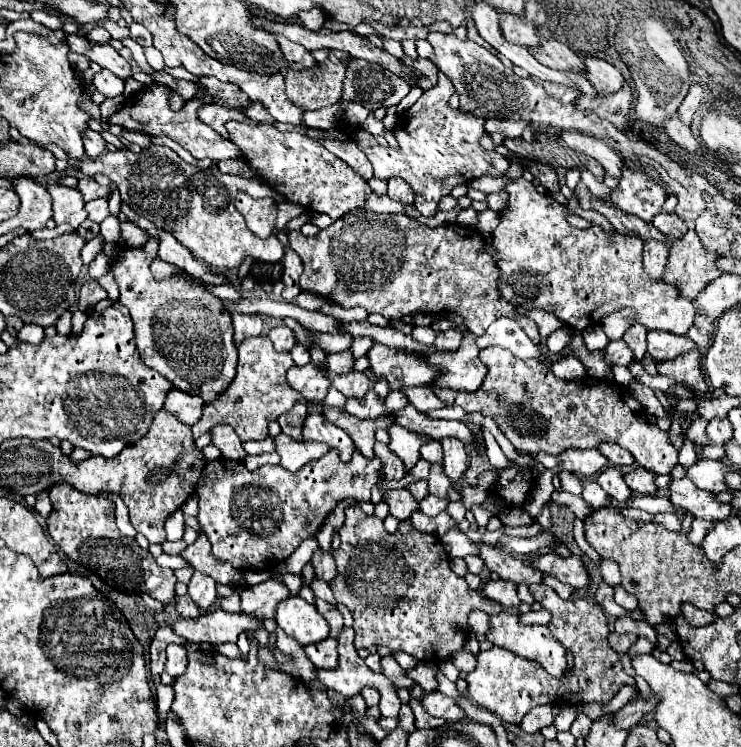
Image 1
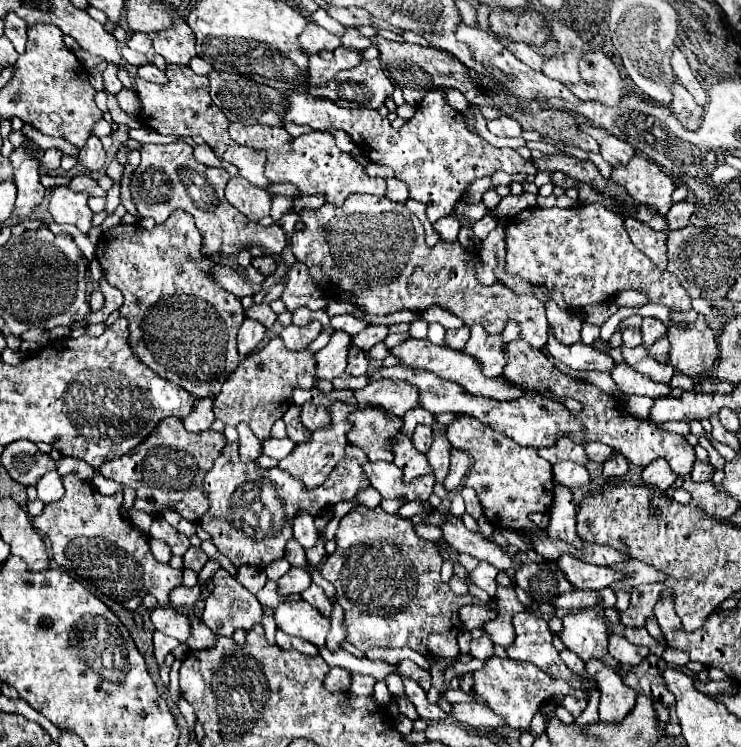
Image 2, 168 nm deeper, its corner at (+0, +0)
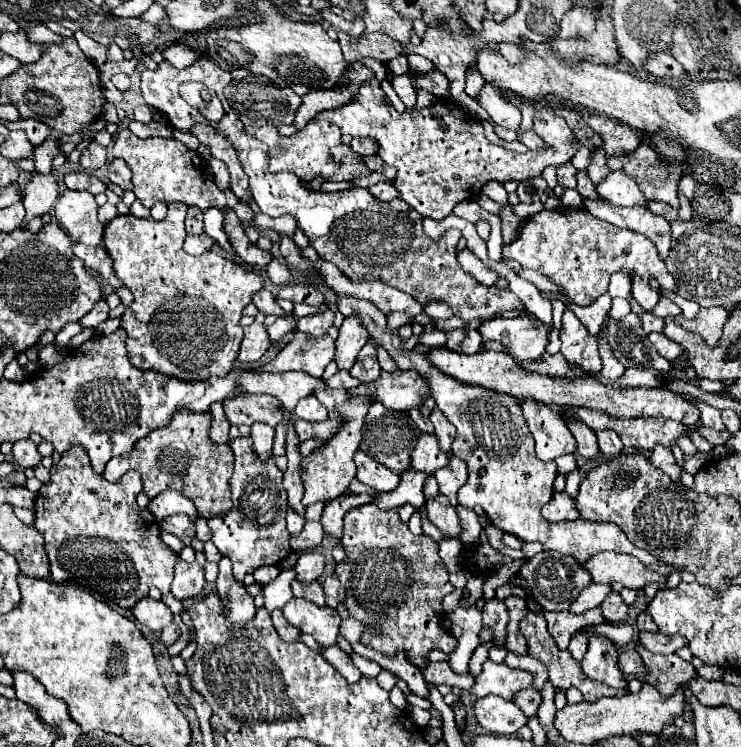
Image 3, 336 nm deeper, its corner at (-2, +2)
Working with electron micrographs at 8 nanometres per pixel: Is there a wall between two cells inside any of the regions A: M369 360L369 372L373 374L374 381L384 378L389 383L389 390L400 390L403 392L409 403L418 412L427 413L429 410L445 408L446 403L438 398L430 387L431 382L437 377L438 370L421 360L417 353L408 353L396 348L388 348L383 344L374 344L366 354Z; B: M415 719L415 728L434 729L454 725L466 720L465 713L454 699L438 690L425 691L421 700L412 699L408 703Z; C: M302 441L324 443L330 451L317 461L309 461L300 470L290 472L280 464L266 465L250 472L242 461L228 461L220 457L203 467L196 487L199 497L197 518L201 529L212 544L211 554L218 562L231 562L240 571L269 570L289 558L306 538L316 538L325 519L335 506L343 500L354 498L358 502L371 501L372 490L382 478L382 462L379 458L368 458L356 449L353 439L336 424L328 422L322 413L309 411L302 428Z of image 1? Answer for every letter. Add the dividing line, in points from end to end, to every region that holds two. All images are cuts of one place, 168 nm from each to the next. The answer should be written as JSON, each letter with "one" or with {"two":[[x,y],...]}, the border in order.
{"A":{"two":[[429,385],[403,385],[400,389]]},"B":{"two":[[420,700],[420,703],[430,715],[440,717],[448,722]]},"C":{"two":[[356,449],[346,462],[337,457],[335,450],[330,450]]}}

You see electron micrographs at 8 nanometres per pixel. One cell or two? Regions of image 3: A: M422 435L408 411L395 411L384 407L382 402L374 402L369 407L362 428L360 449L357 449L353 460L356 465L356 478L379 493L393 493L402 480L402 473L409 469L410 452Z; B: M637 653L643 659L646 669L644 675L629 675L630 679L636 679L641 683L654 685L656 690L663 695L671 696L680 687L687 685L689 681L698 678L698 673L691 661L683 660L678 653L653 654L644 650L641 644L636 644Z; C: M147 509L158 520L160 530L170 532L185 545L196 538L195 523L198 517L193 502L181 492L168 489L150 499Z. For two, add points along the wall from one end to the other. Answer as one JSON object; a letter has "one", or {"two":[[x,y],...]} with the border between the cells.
{"A":{"two":[[360,449],[380,463],[401,473]]},"B":"one","C":{"two":[[158,521],[166,515],[182,513],[193,522]]}}

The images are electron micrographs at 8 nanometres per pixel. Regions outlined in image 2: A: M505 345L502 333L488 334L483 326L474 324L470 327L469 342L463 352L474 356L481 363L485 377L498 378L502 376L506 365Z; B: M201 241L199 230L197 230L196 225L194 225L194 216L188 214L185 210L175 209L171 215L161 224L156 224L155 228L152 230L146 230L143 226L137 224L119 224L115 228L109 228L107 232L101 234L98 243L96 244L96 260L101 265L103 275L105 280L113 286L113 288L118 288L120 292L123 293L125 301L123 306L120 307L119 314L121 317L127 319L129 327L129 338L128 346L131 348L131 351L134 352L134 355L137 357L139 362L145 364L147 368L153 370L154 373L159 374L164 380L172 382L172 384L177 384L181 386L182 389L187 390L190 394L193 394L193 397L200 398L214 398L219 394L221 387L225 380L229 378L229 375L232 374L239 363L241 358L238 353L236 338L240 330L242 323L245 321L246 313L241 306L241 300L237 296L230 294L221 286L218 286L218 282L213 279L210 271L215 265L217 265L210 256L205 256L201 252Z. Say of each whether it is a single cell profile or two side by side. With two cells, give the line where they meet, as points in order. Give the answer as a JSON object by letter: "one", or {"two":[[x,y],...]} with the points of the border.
{"A":"one","B":"one"}

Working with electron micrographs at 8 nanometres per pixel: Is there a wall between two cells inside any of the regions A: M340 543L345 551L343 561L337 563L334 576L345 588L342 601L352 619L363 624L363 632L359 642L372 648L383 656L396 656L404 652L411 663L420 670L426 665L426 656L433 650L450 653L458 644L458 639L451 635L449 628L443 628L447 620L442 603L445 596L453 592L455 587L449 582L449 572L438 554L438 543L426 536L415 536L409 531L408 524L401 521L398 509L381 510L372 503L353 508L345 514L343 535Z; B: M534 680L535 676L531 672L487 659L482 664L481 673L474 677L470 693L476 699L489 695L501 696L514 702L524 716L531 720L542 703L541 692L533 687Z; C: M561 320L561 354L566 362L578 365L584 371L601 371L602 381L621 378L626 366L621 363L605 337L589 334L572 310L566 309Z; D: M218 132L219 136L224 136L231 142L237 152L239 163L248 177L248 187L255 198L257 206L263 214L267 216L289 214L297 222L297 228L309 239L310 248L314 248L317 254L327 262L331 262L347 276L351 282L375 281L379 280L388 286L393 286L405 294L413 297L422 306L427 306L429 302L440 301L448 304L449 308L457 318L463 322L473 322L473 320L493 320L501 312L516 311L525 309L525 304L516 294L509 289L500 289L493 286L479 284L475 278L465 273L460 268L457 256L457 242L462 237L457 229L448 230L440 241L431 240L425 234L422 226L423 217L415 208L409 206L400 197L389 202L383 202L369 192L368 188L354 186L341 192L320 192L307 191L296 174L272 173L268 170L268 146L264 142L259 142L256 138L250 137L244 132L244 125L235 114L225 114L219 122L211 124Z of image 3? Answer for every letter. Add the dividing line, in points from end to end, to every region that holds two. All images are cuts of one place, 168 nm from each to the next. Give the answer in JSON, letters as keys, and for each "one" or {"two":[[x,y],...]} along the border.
{"A":"one","B":{"two":[[532,687],[521,690],[511,700]]},"C":{"two":[[599,337],[597,339],[597,351],[601,360],[601,370]]},"D":"one"}

